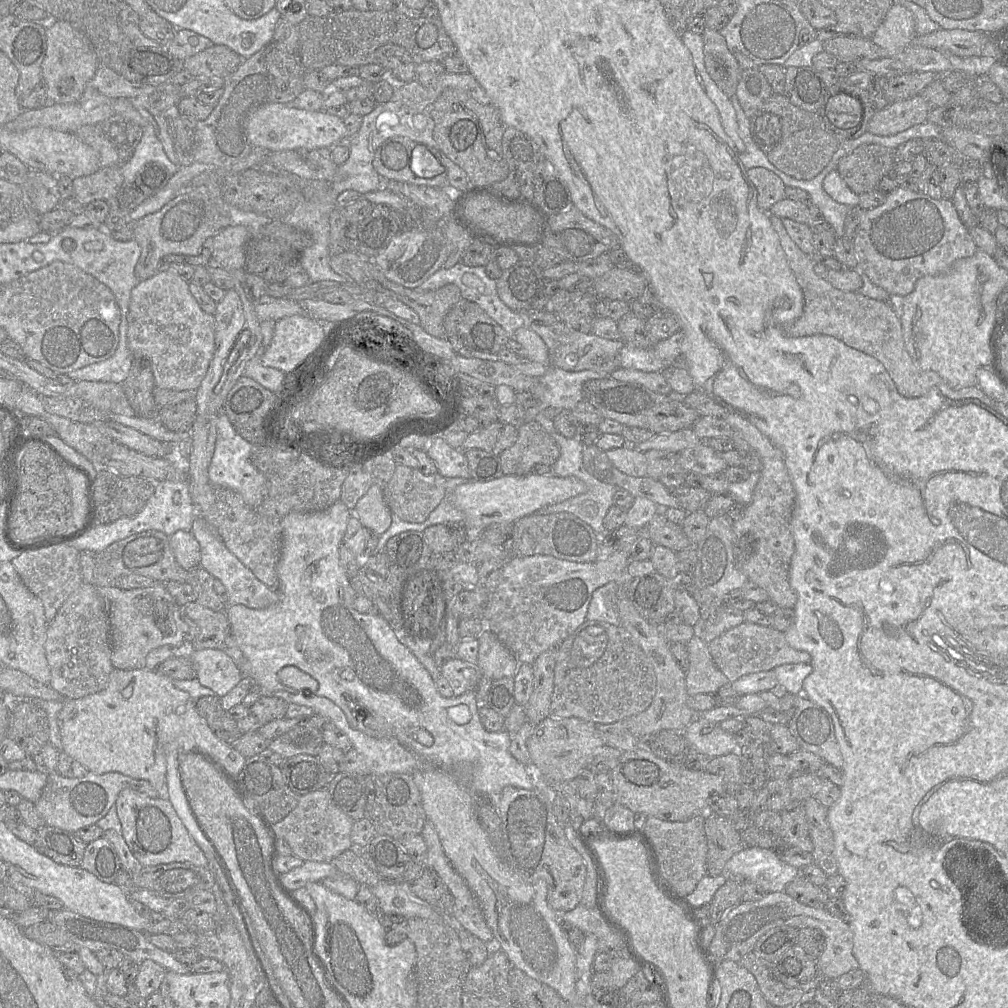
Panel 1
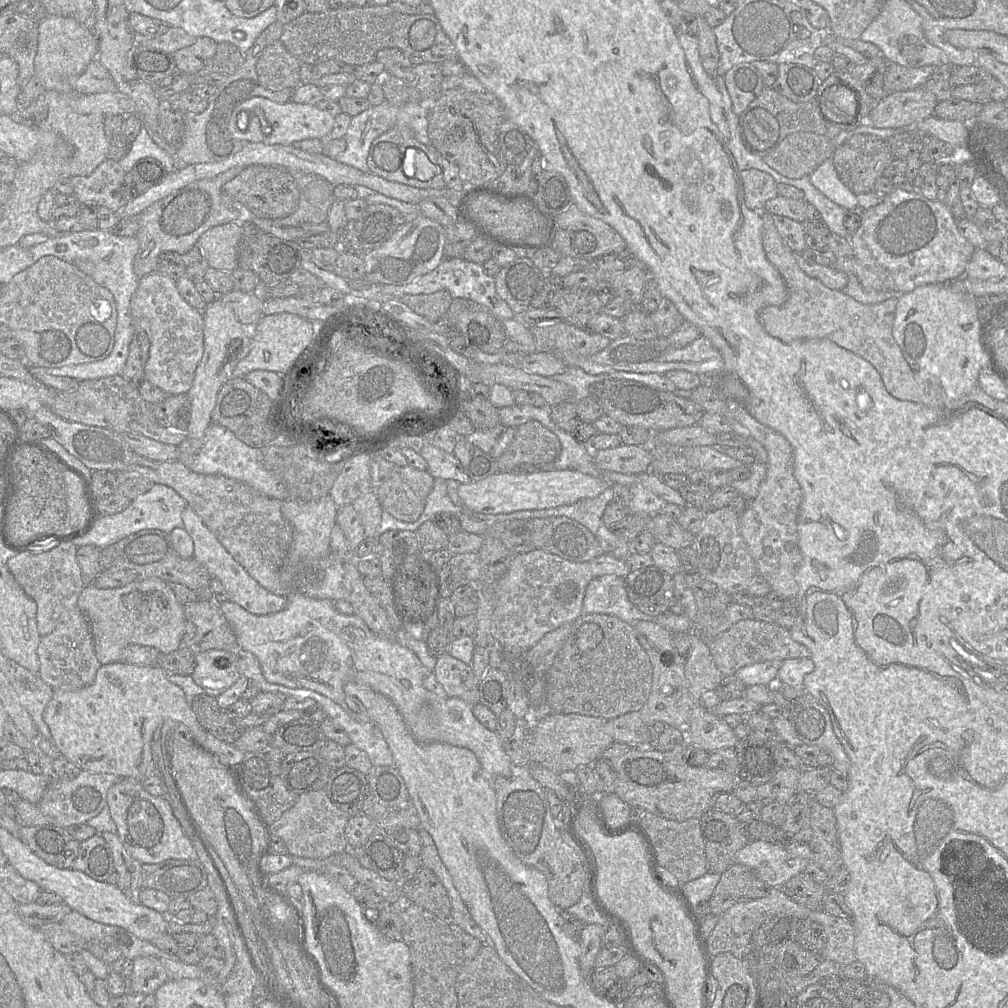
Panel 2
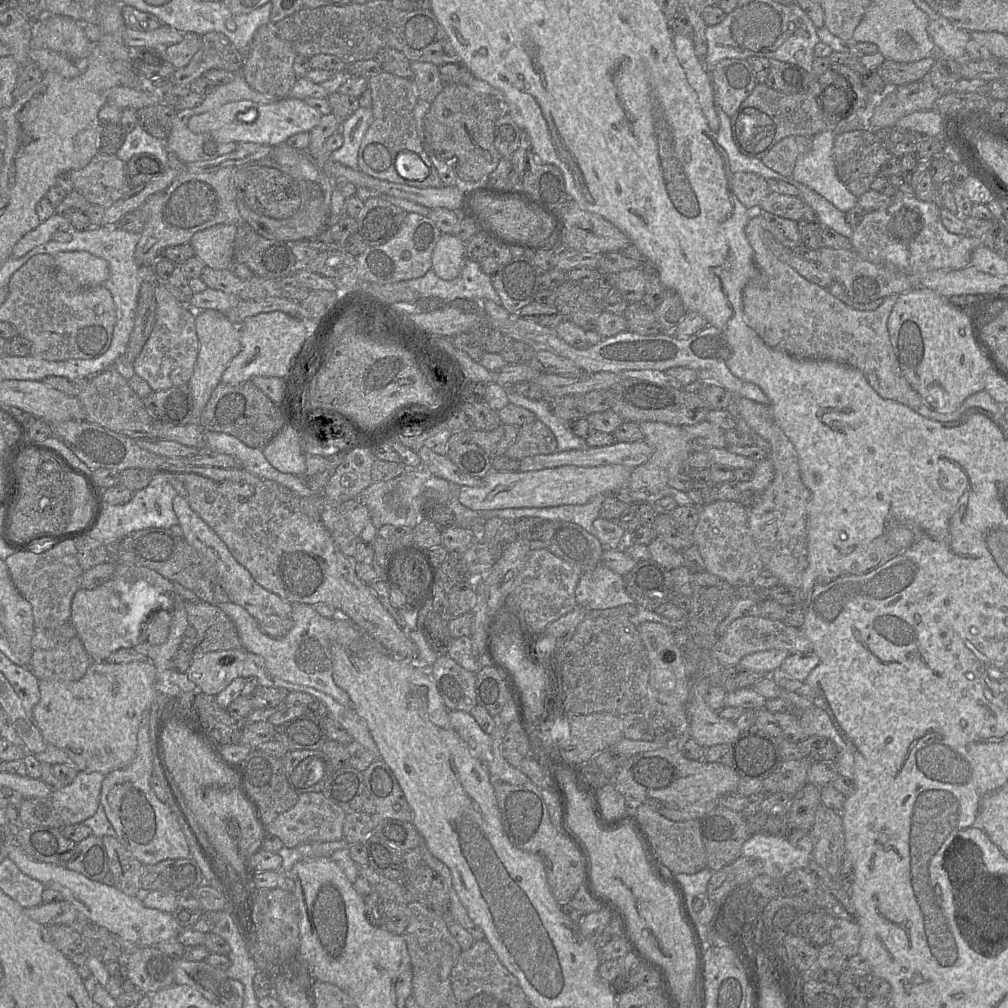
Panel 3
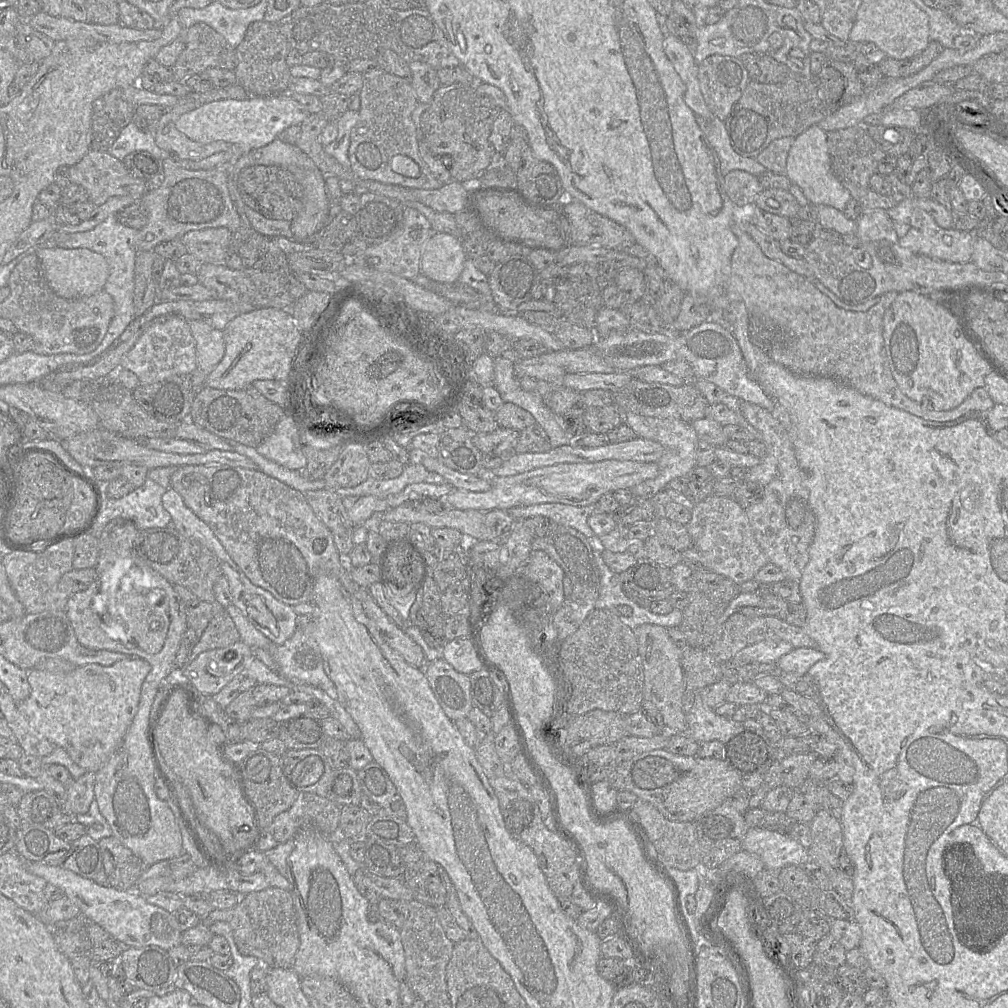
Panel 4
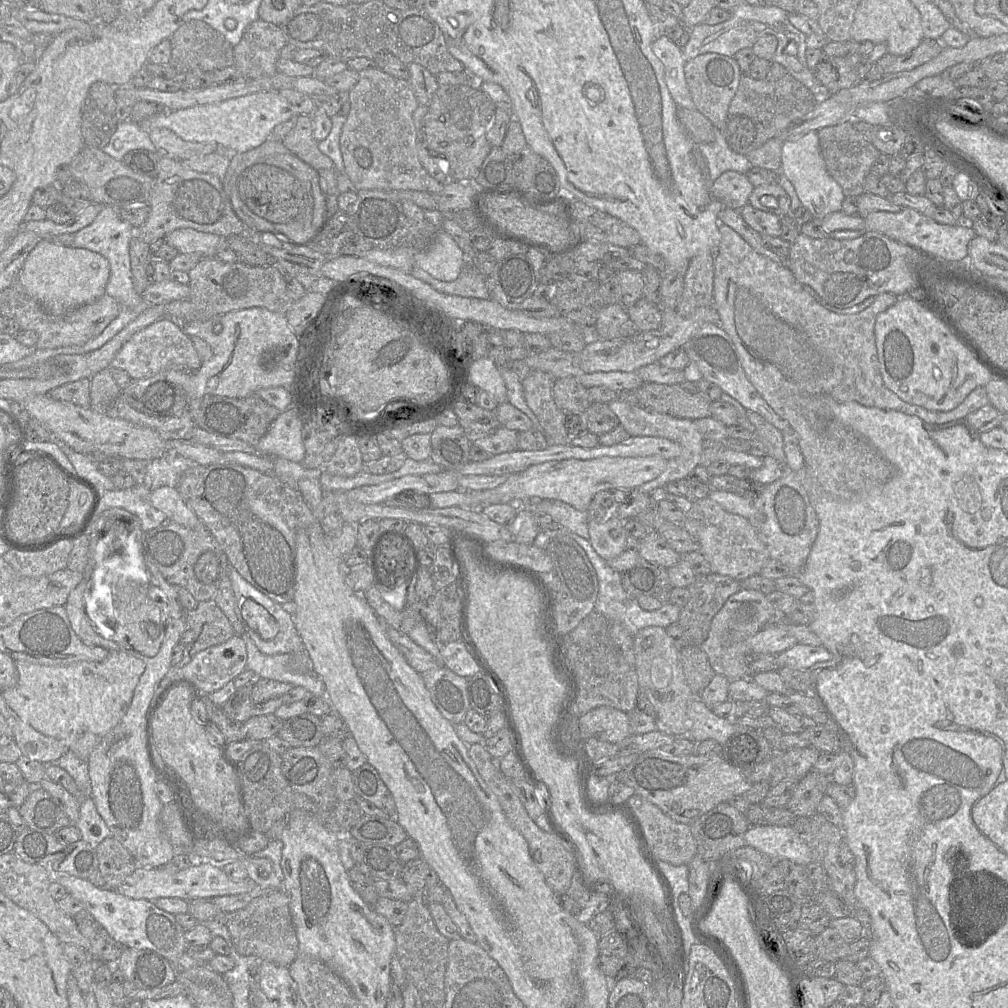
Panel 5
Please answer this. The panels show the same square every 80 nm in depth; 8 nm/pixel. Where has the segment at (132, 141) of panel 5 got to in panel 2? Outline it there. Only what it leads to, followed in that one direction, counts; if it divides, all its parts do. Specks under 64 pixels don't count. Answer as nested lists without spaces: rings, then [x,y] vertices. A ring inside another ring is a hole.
[[[143,125],[136,139],[131,142],[129,153],[118,163],[123,168],[124,172],[127,173],[133,168],[136,162],[147,157],[159,160],[168,173],[177,170],[175,169],[175,156],[172,156],[169,152],[160,148],[152,140],[145,125]]]

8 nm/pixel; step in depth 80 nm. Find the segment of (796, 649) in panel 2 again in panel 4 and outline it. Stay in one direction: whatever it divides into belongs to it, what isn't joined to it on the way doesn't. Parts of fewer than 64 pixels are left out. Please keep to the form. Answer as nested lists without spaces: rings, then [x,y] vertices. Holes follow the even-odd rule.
[[[735,613],[725,623],[722,639],[712,643],[709,651],[716,661],[726,663],[732,660],[745,647],[761,641],[786,641],[792,644],[794,648],[816,647],[816,642],[802,627],[790,625],[780,617],[767,615],[749,617],[741,613]]]

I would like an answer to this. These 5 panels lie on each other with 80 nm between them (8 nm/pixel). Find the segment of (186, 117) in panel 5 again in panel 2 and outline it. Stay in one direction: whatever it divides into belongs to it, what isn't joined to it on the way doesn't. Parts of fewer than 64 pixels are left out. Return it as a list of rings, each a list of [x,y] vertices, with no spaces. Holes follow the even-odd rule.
[[[253,97],[243,102],[229,121],[229,130],[241,141],[267,145],[293,145],[305,139],[321,139],[334,126],[334,116],[316,105],[297,103],[292,100],[276,103],[262,97]]]

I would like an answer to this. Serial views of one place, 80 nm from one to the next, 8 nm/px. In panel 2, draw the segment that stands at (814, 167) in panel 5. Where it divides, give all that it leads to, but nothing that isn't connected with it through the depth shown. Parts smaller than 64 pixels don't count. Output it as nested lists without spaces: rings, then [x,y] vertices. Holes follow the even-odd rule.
[[[832,158],[826,159],[810,175],[810,182],[822,194],[844,209],[858,206],[857,195],[840,179]]]

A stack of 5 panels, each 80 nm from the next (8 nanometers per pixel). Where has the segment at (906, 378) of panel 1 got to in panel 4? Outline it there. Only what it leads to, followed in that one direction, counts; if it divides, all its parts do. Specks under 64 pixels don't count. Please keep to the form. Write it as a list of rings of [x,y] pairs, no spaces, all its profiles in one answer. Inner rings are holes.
[[[733,224],[732,231],[737,237],[738,245],[731,257],[731,272],[725,287],[728,307],[722,317],[714,318],[726,324],[736,338],[750,376],[752,371],[775,362],[797,375],[835,379],[863,395],[882,401],[889,407],[906,411],[927,421],[941,423],[955,421],[968,415],[984,415],[995,406],[984,387],[975,389],[962,404],[948,411],[928,409],[908,398],[900,390],[888,368],[883,339],[883,316],[899,293],[890,291],[881,295],[879,301],[866,312],[852,312],[839,308],[815,286],[814,280],[799,275],[778,261],[768,258],[759,245],[738,225]]]

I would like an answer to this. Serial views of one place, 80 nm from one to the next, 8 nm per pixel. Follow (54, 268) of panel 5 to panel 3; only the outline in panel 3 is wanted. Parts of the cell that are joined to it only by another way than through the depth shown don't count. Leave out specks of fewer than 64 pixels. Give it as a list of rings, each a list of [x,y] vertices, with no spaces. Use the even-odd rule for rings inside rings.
[[[58,252],[52,255],[57,265],[57,280],[69,292],[101,286],[109,278],[107,261],[88,252]]]

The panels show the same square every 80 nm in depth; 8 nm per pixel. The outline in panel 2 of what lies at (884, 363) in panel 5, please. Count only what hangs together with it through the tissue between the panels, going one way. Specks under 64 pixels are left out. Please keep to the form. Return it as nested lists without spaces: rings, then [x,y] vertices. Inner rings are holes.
[[[925,284],[911,292],[898,294],[892,334],[917,381],[937,383],[948,399],[957,400],[978,387],[980,371],[989,367],[989,356],[984,345],[984,334],[988,323],[988,313],[980,317],[977,298],[956,284]]]

